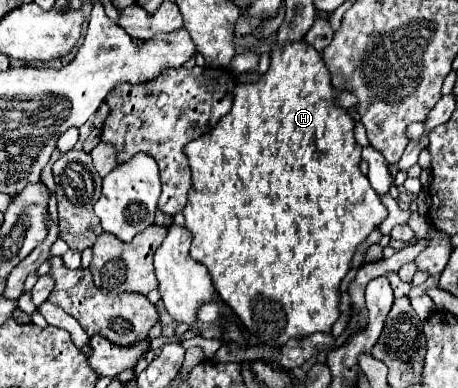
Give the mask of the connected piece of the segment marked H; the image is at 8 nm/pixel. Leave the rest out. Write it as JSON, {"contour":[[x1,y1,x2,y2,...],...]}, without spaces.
{"contour":[[305,41,285,43,283,47,275,45,271,49,271,67,261,77,261,81,237,85,233,91,235,97,233,109,221,117,221,121,213,131,185,145,185,155,193,171,193,189,189,191,189,201,185,207,185,227,189,227,189,231,193,233,191,259,207,267,219,297,233,309,233,313,241,319,245,329,265,345,279,347,293,337,309,337,317,331,331,333,333,323,339,319,339,299,341,299,339,283,347,275,357,247,363,245,369,233,375,231,387,217,387,207,373,191,369,179,359,171,361,145,357,145,353,135,353,119,345,113,345,109,335,105,335,95,337,91,331,85,329,71,321,59,321,53,305,45]]}

